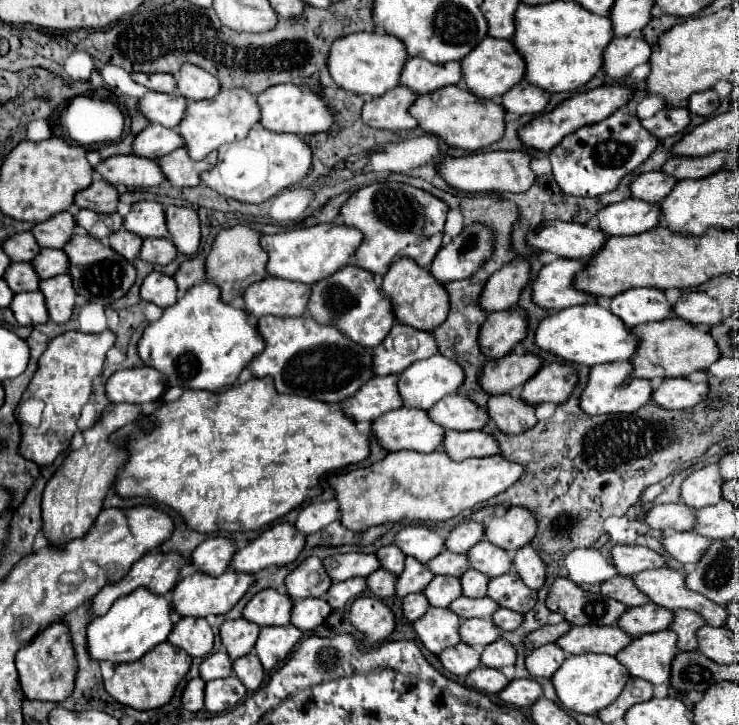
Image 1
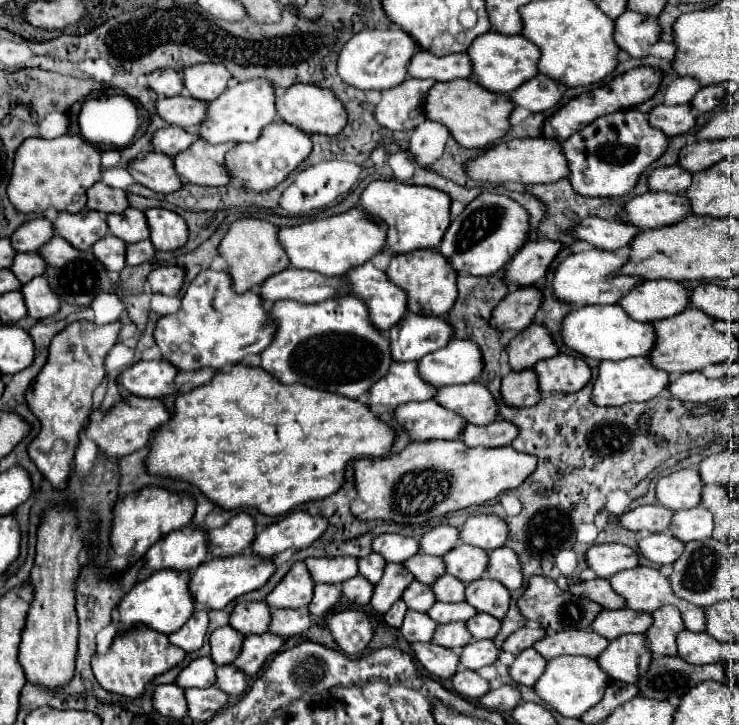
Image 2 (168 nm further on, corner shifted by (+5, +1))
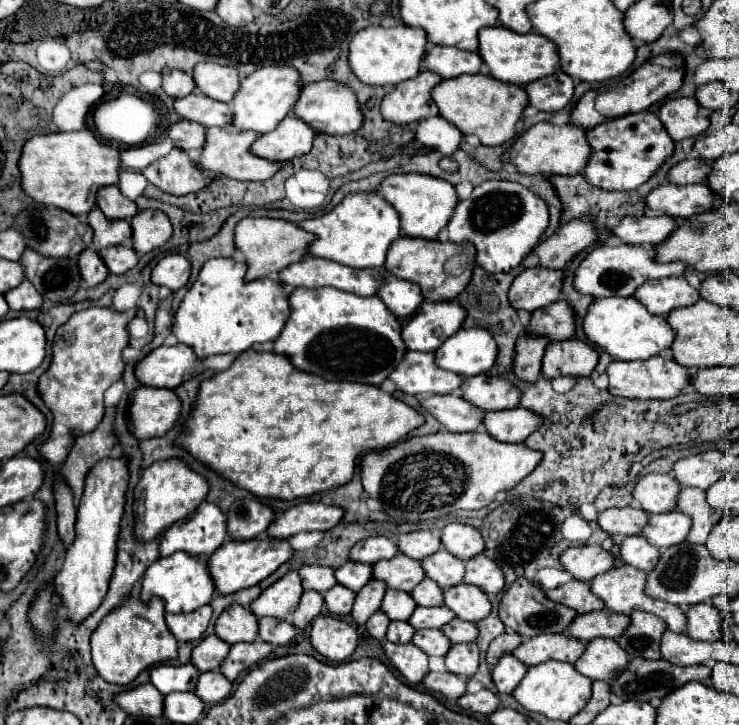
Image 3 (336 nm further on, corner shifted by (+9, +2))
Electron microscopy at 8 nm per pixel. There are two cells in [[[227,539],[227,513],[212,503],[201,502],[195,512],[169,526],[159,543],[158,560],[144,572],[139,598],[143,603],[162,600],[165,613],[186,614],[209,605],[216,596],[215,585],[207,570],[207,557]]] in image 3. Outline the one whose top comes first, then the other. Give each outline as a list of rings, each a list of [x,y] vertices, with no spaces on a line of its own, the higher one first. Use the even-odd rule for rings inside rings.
[[[201,502],[195,512],[169,526],[159,543],[160,557],[185,552],[210,557],[227,539],[227,513],[212,503]]]
[[[175,552],[168,557],[158,557],[144,572],[139,598],[143,603],[162,600],[165,613],[186,614],[209,605],[216,596],[215,585],[207,570],[207,557],[193,557],[185,552]]]

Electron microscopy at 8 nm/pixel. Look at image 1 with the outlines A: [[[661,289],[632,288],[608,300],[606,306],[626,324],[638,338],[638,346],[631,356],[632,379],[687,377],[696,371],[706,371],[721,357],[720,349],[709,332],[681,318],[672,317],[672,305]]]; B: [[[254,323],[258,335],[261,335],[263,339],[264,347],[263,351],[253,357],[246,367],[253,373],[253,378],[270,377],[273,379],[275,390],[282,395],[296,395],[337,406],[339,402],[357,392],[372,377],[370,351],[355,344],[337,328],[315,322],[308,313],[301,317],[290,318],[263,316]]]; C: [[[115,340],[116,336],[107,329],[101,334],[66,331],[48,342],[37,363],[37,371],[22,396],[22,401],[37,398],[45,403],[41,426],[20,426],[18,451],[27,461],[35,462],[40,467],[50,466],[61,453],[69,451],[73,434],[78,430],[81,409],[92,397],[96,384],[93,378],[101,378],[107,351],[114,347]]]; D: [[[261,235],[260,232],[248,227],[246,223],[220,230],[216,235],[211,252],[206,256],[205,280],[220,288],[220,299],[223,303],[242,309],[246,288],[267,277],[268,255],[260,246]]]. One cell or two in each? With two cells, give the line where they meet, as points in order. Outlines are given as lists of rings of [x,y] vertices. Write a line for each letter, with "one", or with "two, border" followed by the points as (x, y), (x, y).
A: two, border (670, 316), (658, 321), (637, 324), (630, 329)
B: one
C: one
D: one

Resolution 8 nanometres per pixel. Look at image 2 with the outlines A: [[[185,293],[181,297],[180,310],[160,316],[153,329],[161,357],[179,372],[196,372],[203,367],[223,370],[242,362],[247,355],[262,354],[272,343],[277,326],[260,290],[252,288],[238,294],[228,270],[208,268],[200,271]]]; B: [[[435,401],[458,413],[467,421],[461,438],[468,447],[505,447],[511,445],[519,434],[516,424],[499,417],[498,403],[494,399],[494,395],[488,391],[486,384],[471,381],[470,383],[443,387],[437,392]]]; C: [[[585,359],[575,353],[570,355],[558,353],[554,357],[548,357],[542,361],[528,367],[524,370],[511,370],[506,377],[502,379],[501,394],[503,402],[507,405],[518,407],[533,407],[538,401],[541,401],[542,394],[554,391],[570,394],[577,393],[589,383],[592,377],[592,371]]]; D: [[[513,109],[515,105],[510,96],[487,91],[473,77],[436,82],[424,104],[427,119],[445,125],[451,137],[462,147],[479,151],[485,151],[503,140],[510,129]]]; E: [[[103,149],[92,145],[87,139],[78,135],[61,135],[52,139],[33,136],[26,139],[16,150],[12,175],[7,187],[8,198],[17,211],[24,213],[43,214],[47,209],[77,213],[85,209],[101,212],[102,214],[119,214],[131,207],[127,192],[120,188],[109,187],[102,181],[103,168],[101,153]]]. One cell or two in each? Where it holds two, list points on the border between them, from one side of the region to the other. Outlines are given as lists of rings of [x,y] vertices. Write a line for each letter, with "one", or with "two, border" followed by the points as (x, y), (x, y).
A: one
B: two, border (499, 417), (486, 424), (467, 423)
C: two, border (533, 367), (538, 387), (543, 393)
D: one
E: two, border (101, 180), (96, 182), (86, 192), (86, 208)

